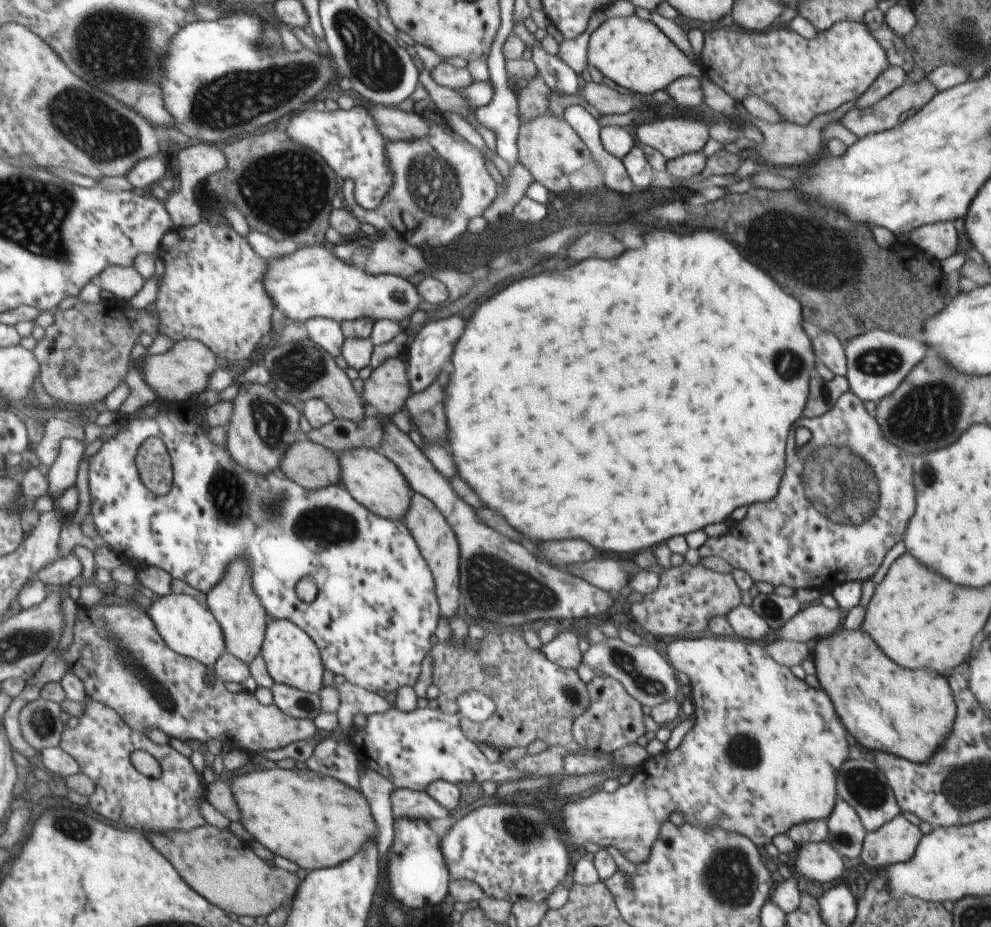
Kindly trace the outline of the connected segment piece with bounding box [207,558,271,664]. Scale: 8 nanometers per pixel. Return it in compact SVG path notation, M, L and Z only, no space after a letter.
M238 558L232 562L227 577L209 592L207 600L220 622L223 623L224 630L227 631L228 651L246 660L248 664L252 664L256 656L262 653L271 615L268 614L260 594L256 592L250 560Z

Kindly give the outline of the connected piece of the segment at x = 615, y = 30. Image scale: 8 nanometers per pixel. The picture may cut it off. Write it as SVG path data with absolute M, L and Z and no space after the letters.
M635 13L627 17L607 18L592 32L587 52L587 64L630 93L646 97L656 90L666 89L672 81L678 81L682 76L703 76L700 64L690 62L690 56L676 48L655 23Z

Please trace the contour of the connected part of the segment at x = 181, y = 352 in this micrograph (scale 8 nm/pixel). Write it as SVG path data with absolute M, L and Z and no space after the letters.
M184 339L177 342L166 354L143 358L141 373L146 383L154 388L159 398L177 404L189 404L208 390L212 374L222 369L218 364L219 355L207 343L198 339Z

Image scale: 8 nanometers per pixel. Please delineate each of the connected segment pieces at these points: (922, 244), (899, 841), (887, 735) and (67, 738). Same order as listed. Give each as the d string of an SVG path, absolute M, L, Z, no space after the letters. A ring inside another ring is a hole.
M952 221L920 226L908 236L920 250L927 251L932 257L940 260L952 256L958 246L958 236L952 228Z
M900 814L890 822L886 822L882 828L878 828L876 832L866 833L861 858L870 868L908 862L914 856L922 835L919 826L911 824L904 815Z
M860 627L856 630L842 628L838 633L821 637L812 643L811 649L820 684L836 698L836 710L840 710L840 718L844 718L844 726L848 726L852 736L866 746L862 748L865 752L888 752L910 762L922 763L928 762L944 746L958 716L958 703L954 702L952 688L944 676L934 670L906 670L890 662Z
M94 700L88 704L82 719L73 721L64 733L64 740L61 744L82 767L84 773L96 782L96 794L90 797L90 806L100 816L108 818L118 824L126 824L132 829L138 829L145 835L152 832L168 833L172 830L188 831L208 826L206 818L200 812L199 802L207 799L207 784L204 782L202 774L198 773L194 762L184 756L170 744L157 744L144 732L136 730L128 720L126 720L115 708L108 706L101 700ZM136 750L149 752L159 762L162 768L162 776L155 778L145 776L134 766L132 754Z

